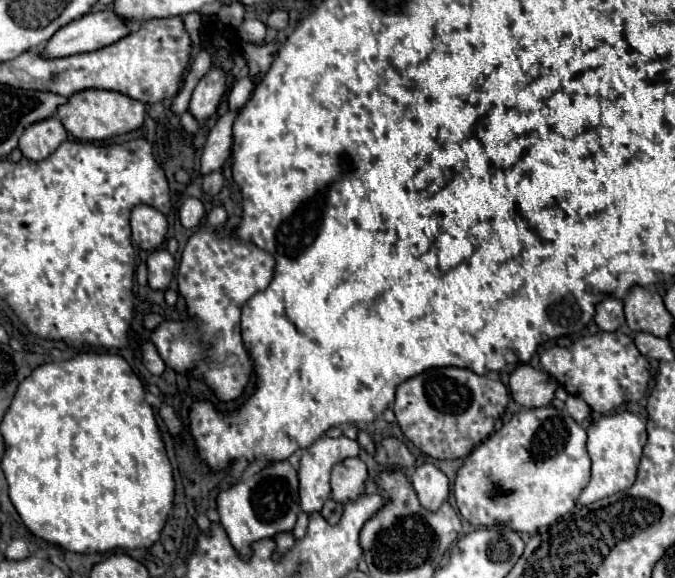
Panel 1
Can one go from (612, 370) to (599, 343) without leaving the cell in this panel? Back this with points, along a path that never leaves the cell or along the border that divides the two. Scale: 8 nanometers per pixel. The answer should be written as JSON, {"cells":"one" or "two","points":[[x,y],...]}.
{"cells":"one","points":[[607,354]]}

